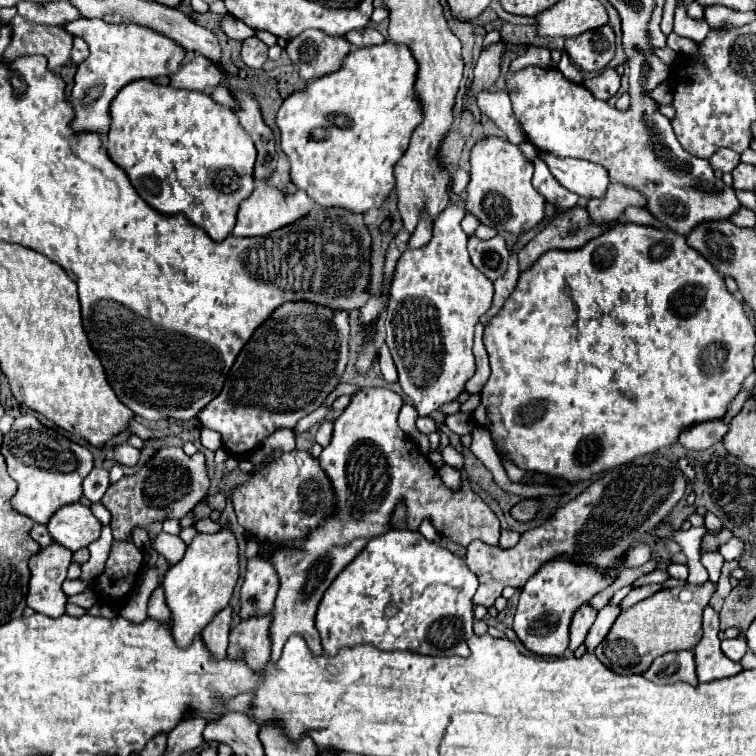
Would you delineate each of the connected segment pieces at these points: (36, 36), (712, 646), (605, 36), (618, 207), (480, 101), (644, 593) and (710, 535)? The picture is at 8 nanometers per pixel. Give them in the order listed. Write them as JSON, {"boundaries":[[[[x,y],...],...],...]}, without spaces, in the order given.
{"boundaries":[[[[15,16],[9,24],[13,28],[13,40],[3,54],[5,60],[27,54],[43,54],[49,60],[51,70],[71,62],[73,36],[65,32],[63,26],[53,28],[45,24],[33,24],[23,16]]],[[[707,606],[703,612],[703,638],[693,650],[699,682],[711,682],[741,672],[741,664],[729,660],[721,652],[717,634],[719,634],[719,614],[711,606]]],[[[609,24],[565,40],[565,52],[571,62],[587,72],[603,70],[615,52],[615,34]]],[[[609,184],[607,196],[603,200],[591,198],[587,204],[587,212],[593,224],[613,224],[621,218],[627,206],[641,208],[645,206],[645,198],[633,188],[625,188],[621,184]]],[[[507,88],[499,92],[490,92],[482,90],[476,98],[478,108],[483,114],[487,114],[505,134],[511,144],[521,144],[527,140],[525,132],[521,130],[517,118],[513,118],[511,110],[511,100]]],[[[649,584],[649,586],[641,586],[641,588],[633,588],[623,600],[621,600],[621,608],[623,610],[627,610],[629,606],[633,606],[633,604],[637,604],[637,602],[641,602],[641,600],[645,600],[647,596],[651,596],[653,592],[657,592],[657,590],[661,590],[663,586],[661,584]]],[[[721,528],[719,532],[705,532],[703,540],[701,540],[701,554],[703,552],[717,552],[721,544],[729,542],[733,538],[733,532],[729,532],[727,528]]]]}

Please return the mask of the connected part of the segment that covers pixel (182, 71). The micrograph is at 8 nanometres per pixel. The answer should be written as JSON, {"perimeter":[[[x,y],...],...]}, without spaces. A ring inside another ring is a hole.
{"perimeter":[[[197,56],[191,62],[183,64],[171,76],[171,86],[201,92],[207,86],[217,86],[223,78],[225,78],[225,70],[221,64],[211,62],[207,56]]]}

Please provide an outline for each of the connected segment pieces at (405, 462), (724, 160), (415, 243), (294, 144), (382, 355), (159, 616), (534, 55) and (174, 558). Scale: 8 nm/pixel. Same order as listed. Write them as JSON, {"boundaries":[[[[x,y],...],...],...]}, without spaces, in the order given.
{"boundaries":[[[[359,388],[351,396],[343,414],[335,420],[331,444],[323,448],[319,460],[335,486],[337,514],[315,528],[309,534],[309,540],[283,546],[271,558],[273,568],[281,578],[269,626],[271,662],[281,658],[285,640],[291,634],[303,636],[313,656],[321,656],[323,648],[315,628],[317,606],[335,576],[365,548],[365,544],[391,528],[391,514],[399,500],[405,500],[407,504],[409,530],[417,530],[423,518],[429,518],[437,532],[455,544],[469,546],[469,542],[477,538],[491,546],[499,544],[499,520],[481,496],[471,490],[463,456],[451,445],[442,449],[445,464],[457,468],[463,478],[463,488],[453,492],[441,482],[437,470],[431,470],[427,456],[423,456],[413,440],[397,426],[401,406],[401,396],[389,388]]],[[[719,148],[709,158],[709,164],[711,164],[713,170],[721,170],[725,174],[725,172],[731,172],[739,164],[739,154],[733,152],[733,150],[729,150],[729,148]]],[[[423,216],[421,222],[419,222],[419,226],[415,228],[415,232],[411,234],[411,238],[409,238],[409,242],[407,242],[407,248],[409,248],[409,250],[421,248],[421,246],[425,246],[425,244],[429,242],[429,238],[431,238],[431,220],[427,220],[427,218]]],[[[389,40],[381,46],[351,50],[339,70],[325,74],[309,82],[303,90],[287,96],[277,112],[277,126],[281,130],[281,148],[291,164],[291,182],[303,192],[291,196],[275,188],[255,188],[253,194],[241,202],[233,234],[267,236],[293,220],[305,218],[311,212],[313,202],[321,208],[345,208],[361,214],[379,208],[395,188],[395,164],[405,154],[413,128],[421,122],[421,106],[413,92],[415,76],[417,64],[409,48]]],[[[383,342],[383,346],[379,348],[379,366],[381,366],[381,372],[383,372],[383,378],[387,382],[397,382],[397,368],[393,364],[393,358],[391,358],[391,352],[387,348],[387,344]]],[[[155,588],[149,598],[149,618],[157,620],[159,624],[169,624],[169,620],[171,620],[171,612],[165,604],[165,596],[163,596],[161,588]]],[[[529,46],[525,48],[511,64],[509,72],[511,74],[517,74],[521,68],[527,68],[527,66],[543,66],[543,68],[551,68],[551,54],[547,48],[543,46]]],[[[161,532],[151,543],[151,548],[154,549],[159,555],[165,556],[171,564],[179,562],[185,554],[187,544],[173,534],[165,534]]]]}

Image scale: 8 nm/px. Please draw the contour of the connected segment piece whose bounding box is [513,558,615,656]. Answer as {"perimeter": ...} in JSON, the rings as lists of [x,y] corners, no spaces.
{"perimeter":[[[551,560],[545,564],[537,576],[533,576],[521,590],[513,630],[523,646],[537,656],[563,656],[569,646],[569,624],[573,612],[589,602],[597,592],[607,588],[615,580],[611,570],[597,572],[595,568],[585,568],[573,564],[571,560]]]}

